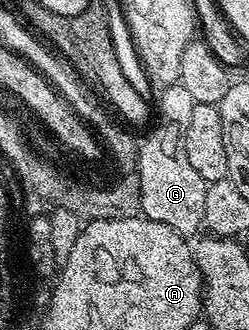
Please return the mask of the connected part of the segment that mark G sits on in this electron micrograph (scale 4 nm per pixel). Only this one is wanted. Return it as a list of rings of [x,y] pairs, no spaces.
[[[141,147],[135,171],[138,173],[138,204],[147,215],[170,226],[185,238],[192,238],[196,231],[201,231],[204,222],[202,206],[206,202],[208,185],[195,172],[194,166],[190,166],[182,150],[176,152],[173,160],[168,156],[159,160],[152,156],[150,149]]]

